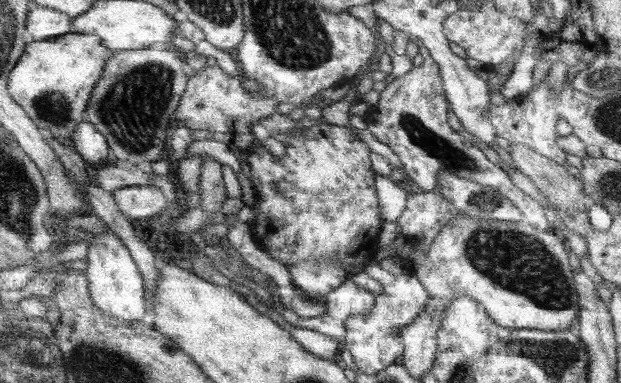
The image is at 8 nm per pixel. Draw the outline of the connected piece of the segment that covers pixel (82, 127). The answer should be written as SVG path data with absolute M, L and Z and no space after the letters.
M83 121L75 127L72 135L76 152L89 164L105 164L113 158L106 137L93 122Z

